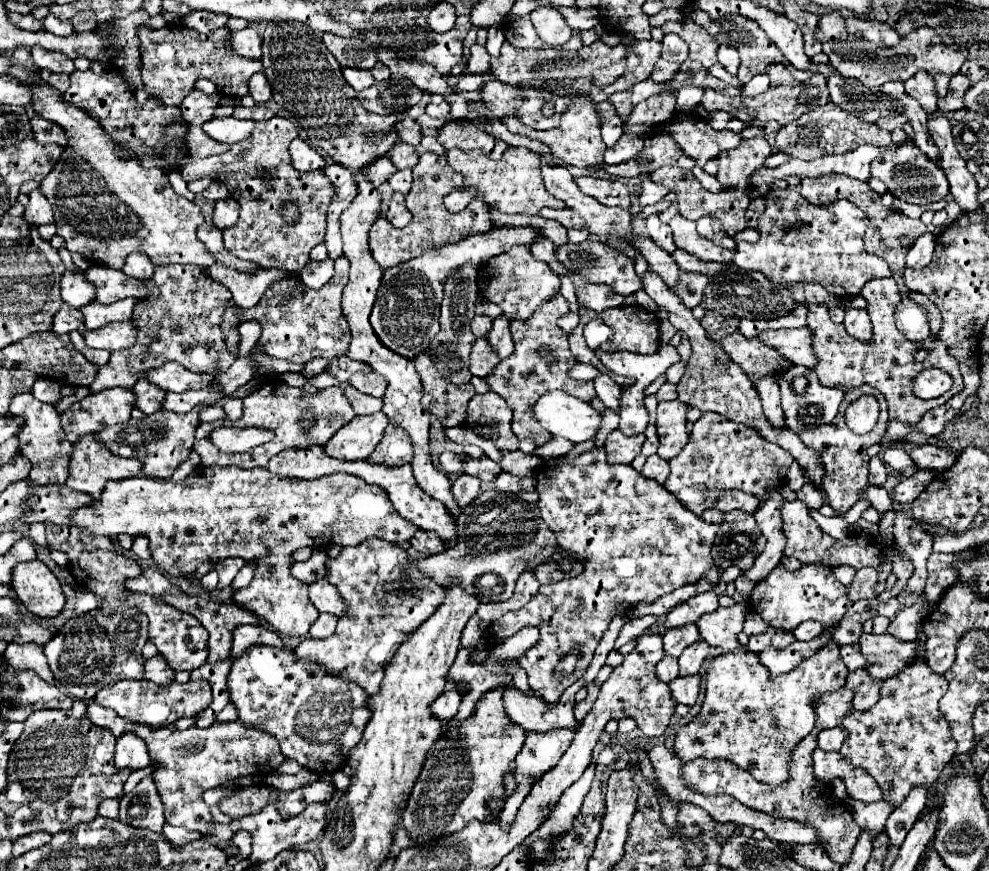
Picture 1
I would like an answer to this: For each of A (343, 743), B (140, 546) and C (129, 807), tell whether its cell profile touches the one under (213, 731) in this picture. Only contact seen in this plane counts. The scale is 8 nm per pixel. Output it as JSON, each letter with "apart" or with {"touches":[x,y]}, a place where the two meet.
{"A":{"touches":[268,731]},"B":"apart","C":{"touches":[160,801]}}

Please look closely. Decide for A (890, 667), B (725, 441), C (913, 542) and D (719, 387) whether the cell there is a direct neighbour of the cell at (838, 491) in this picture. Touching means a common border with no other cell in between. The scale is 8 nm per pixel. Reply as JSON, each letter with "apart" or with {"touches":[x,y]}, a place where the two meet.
{"A":"apart","B":"apart","C":"apart","D":{"touches":[817,456]}}

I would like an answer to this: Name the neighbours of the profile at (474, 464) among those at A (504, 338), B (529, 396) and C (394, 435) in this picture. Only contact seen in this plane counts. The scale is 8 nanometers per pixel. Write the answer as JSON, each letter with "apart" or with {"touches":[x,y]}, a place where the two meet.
{"A":"apart","B":"apart","C":"apart"}

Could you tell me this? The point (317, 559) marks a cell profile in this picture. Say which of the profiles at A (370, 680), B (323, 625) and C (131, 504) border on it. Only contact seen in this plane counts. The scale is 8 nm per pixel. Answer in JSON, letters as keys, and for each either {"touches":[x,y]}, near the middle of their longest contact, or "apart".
{"A":{"touches":[324,566]},"B":"apart","C":{"touches":[294,576]}}

